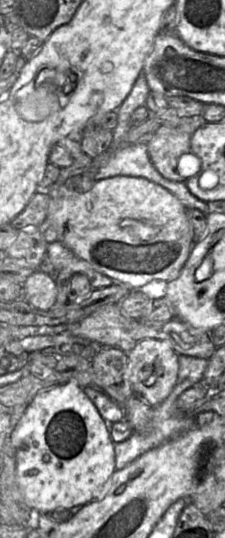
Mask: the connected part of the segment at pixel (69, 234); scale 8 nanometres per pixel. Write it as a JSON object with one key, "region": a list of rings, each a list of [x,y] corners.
{"region":[[[115,176],[96,182],[84,193],[53,198],[48,207],[46,224],[55,227],[58,240],[77,257],[87,261],[100,273],[133,290],[152,281],[175,280],[189,258],[193,230],[187,209],[171,192],[141,177]]]}

